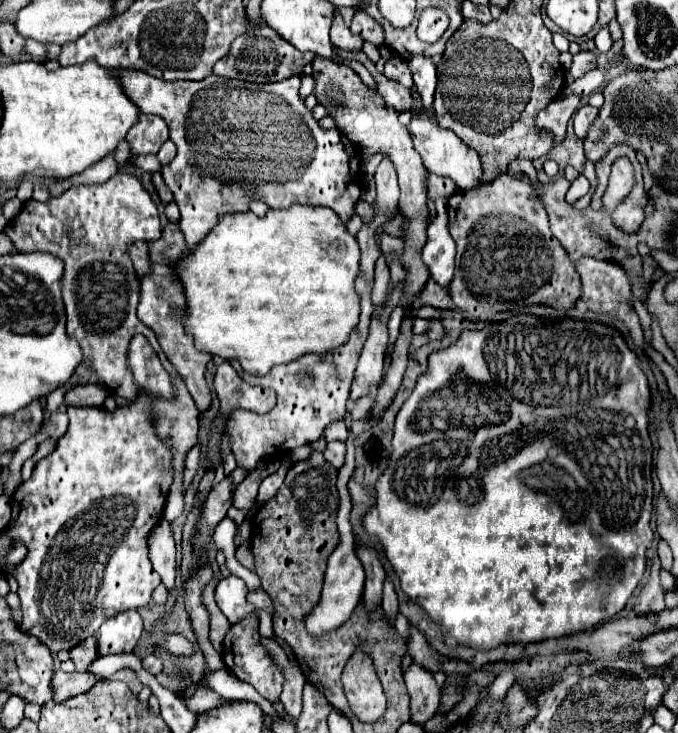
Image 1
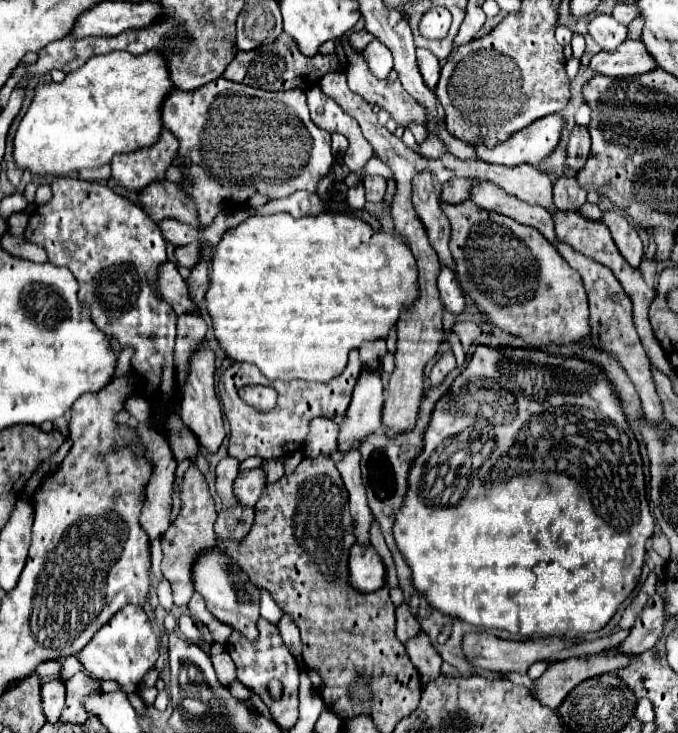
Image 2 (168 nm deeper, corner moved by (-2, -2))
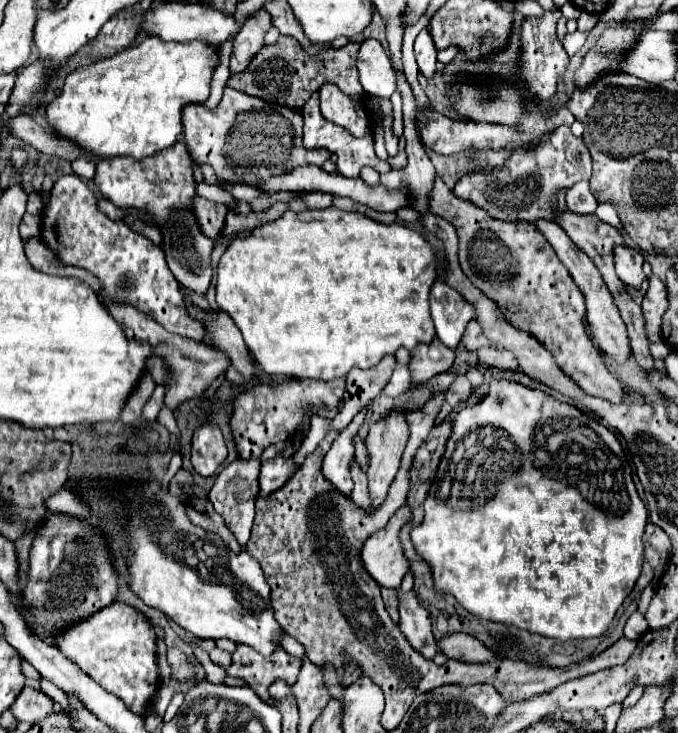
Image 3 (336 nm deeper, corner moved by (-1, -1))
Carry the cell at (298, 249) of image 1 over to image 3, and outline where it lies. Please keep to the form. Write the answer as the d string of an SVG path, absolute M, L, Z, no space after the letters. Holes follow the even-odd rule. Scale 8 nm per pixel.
M334 206L326 210L304 210L304 212L286 212L282 218L264 224L262 228L252 230L252 234L244 240L236 238L228 250L224 252L220 264L218 264L218 284L216 284L216 302L218 308L234 320L234 324L240 328L244 342L258 362L258 368L266 372L272 378L278 376L292 376L292 378L302 378L302 380L334 380L334 378L346 378L352 368L374 368L384 356L396 354L398 348L414 350L418 344L428 344L436 338L434 322L430 318L430 290L432 284L438 278L438 262L436 262L436 250L430 242L424 240L418 232L404 224L380 224L374 222L358 212L344 212Z

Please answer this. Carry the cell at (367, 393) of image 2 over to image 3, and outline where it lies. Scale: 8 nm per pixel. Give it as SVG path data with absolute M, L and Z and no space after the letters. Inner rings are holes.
M362 410L346 428L344 432L340 432L340 436L336 438L336 442L332 444L332 448L328 450L328 454L324 456L324 464L322 464L322 476L346 498L350 498L352 492L352 478L350 478L350 460L354 458L354 446L352 446L352 438L358 436L358 430L364 422L364 414L366 410Z

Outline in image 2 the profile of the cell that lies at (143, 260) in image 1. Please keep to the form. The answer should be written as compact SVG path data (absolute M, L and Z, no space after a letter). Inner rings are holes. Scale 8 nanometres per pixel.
M171 261L157 267L157 293L175 309L175 313L187 313L193 309L193 301L187 295L187 283Z

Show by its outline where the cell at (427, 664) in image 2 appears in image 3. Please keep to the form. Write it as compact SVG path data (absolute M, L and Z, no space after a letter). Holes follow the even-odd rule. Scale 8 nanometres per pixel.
M402 592L398 594L398 612L400 612L400 630L408 638L410 646L420 652L424 658L436 656L436 640L432 636L432 620L430 612L418 602L414 592Z

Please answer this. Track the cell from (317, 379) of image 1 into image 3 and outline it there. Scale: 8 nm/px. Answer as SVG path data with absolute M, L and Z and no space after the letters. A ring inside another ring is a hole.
M332 380L332 382L282 382L276 388L270 388L266 384L254 386L252 390L246 390L234 400L234 412L232 412L232 434L240 452L240 458L258 458L270 444L292 440L296 426L312 416L312 412L320 406L326 408L338 408L342 402L346 380Z

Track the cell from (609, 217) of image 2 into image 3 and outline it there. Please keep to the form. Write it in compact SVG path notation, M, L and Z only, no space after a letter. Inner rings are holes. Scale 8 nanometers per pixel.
M628 246L616 248L616 274L626 286L632 286L636 290L642 288L642 282L646 280L646 274L642 272L642 264L644 258L638 250Z

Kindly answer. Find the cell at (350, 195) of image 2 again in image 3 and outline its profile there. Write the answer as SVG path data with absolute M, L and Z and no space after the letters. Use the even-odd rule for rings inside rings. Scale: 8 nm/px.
M312 94L312 98L304 104L304 110L302 110L302 116L304 116L304 148L326 148L328 152L336 154L338 156L338 170L348 176L348 178L358 178L360 170L364 166L370 166L374 168L376 172L384 174L384 172L390 172L390 164L388 162L382 162L376 154L374 154L374 134L366 134L362 138L354 138L352 134L348 134L348 130L328 122L322 114L320 114L320 106L318 106L318 94Z

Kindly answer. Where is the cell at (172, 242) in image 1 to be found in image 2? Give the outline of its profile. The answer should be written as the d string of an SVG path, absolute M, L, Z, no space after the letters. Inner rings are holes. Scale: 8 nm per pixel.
M197 243L177 247L175 249L175 259L183 267L193 267L193 263L197 263L197 259L199 259L199 247L197 247Z

